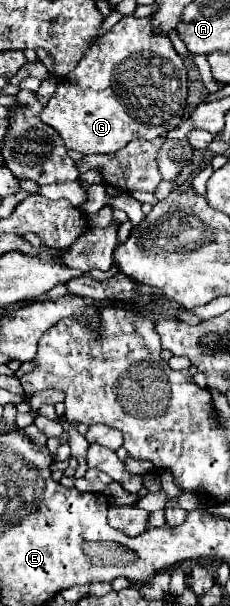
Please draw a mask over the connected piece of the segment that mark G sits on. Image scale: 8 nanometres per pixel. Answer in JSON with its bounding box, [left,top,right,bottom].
[41,17,187,153]

